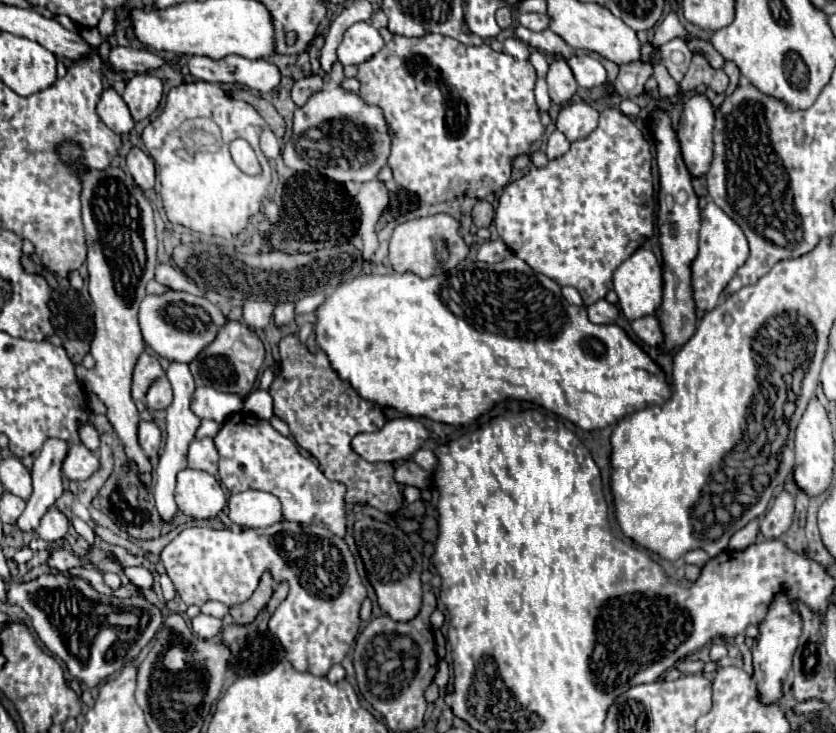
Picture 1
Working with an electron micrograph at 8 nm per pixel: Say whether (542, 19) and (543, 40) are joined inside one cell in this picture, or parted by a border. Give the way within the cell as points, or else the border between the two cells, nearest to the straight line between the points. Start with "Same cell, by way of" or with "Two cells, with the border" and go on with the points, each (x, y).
Two cells, with the border (517, 24), (522, 25), (525, 28), (529, 28), (534, 32), (541, 32), (542, 30), (547, 30), (549, 27)

